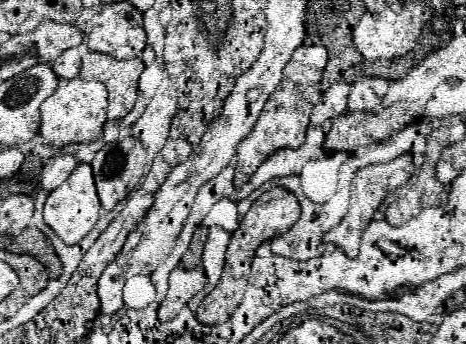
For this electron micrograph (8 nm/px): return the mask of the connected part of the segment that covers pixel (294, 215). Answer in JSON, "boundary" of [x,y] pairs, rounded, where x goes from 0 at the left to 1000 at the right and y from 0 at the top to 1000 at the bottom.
{"boundary":[[[603,544],[577,549],[569,561],[560,561],[534,602],[534,613],[521,625],[521,637],[509,648],[509,666],[496,677],[496,701],[487,718],[487,747],[483,747],[483,776],[474,794],[470,823],[457,834],[457,846],[427,881],[423,892],[423,933],[431,945],[466,945],[487,933],[500,904],[513,892],[521,846],[530,834],[530,811],[534,811],[534,776],[539,759],[547,747],[547,724],[556,718],[556,706],[586,695],[590,683],[616,672],[633,642],[642,637],[642,584],[637,573]]]}

